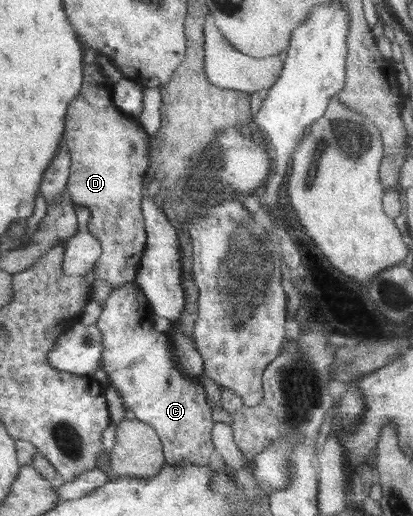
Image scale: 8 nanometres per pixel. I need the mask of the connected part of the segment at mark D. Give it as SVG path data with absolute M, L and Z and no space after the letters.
M85 64L85 82L78 98L70 103L65 124L66 145L72 155L71 173L67 192L74 203L86 208L90 214L89 229L92 236L102 243L102 256L95 264L96 278L106 280L113 288L133 282L141 269L141 260L145 256L147 230L143 214L142 188L145 189L145 177L150 169L151 136L142 128L138 119L127 115L113 101L114 80L103 74L100 65Z

